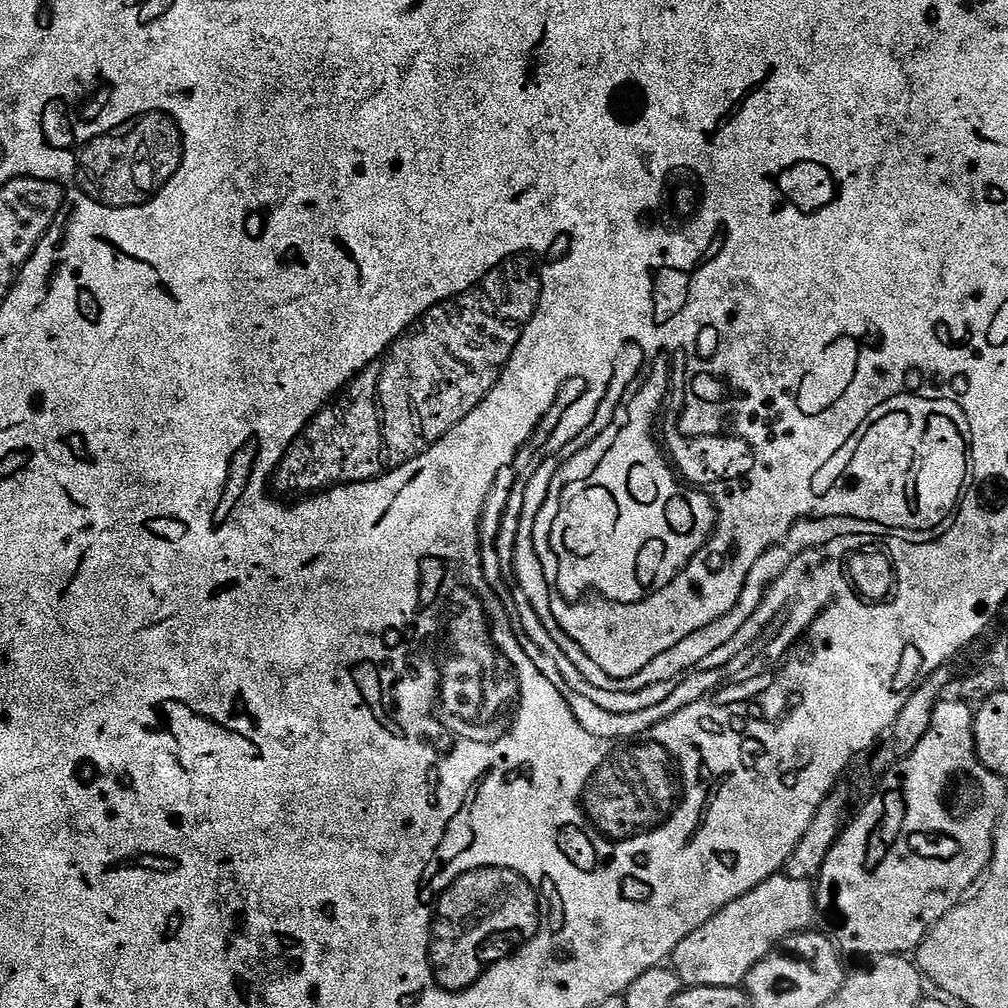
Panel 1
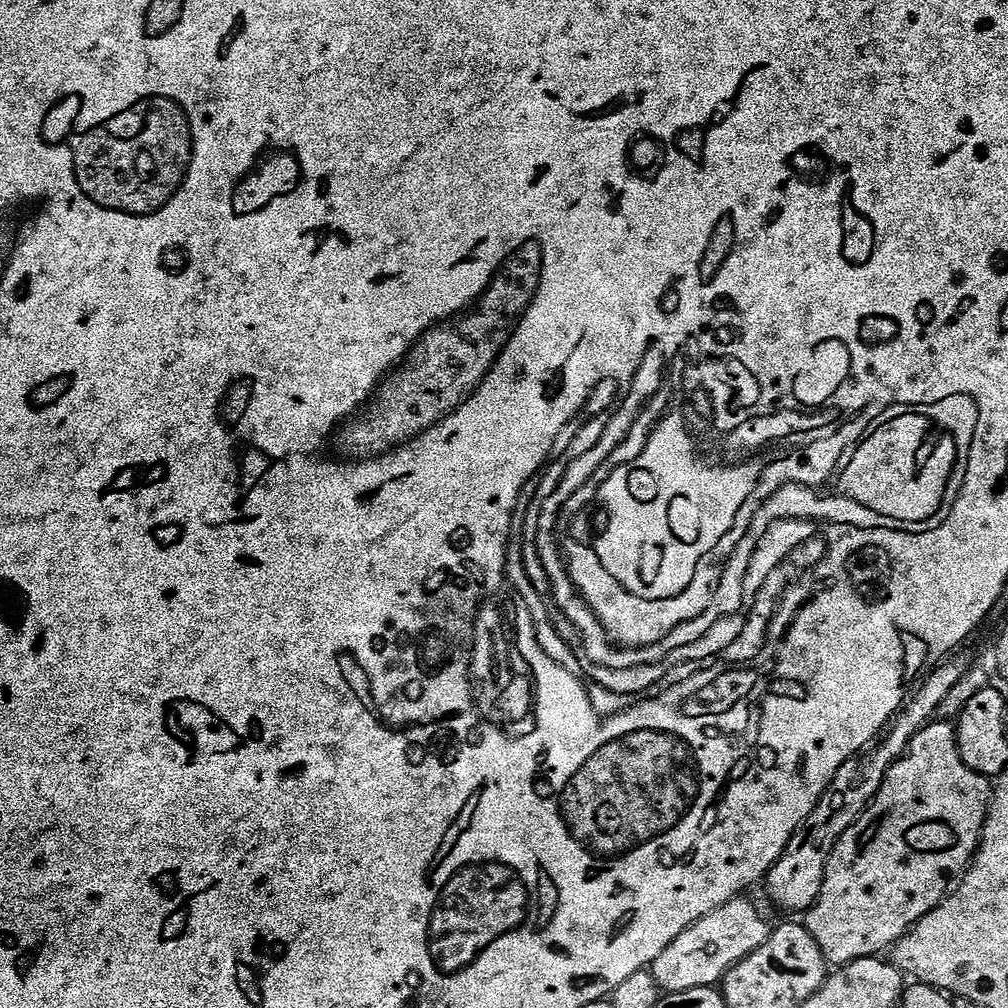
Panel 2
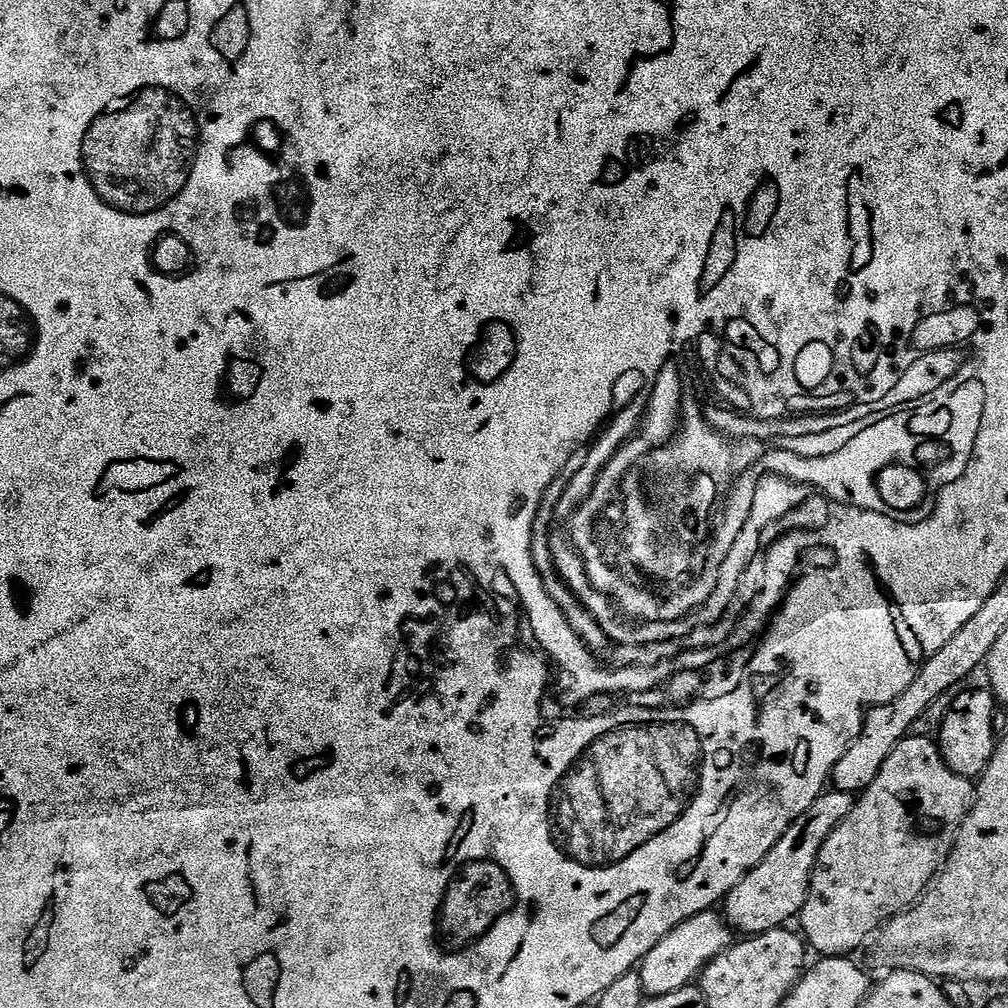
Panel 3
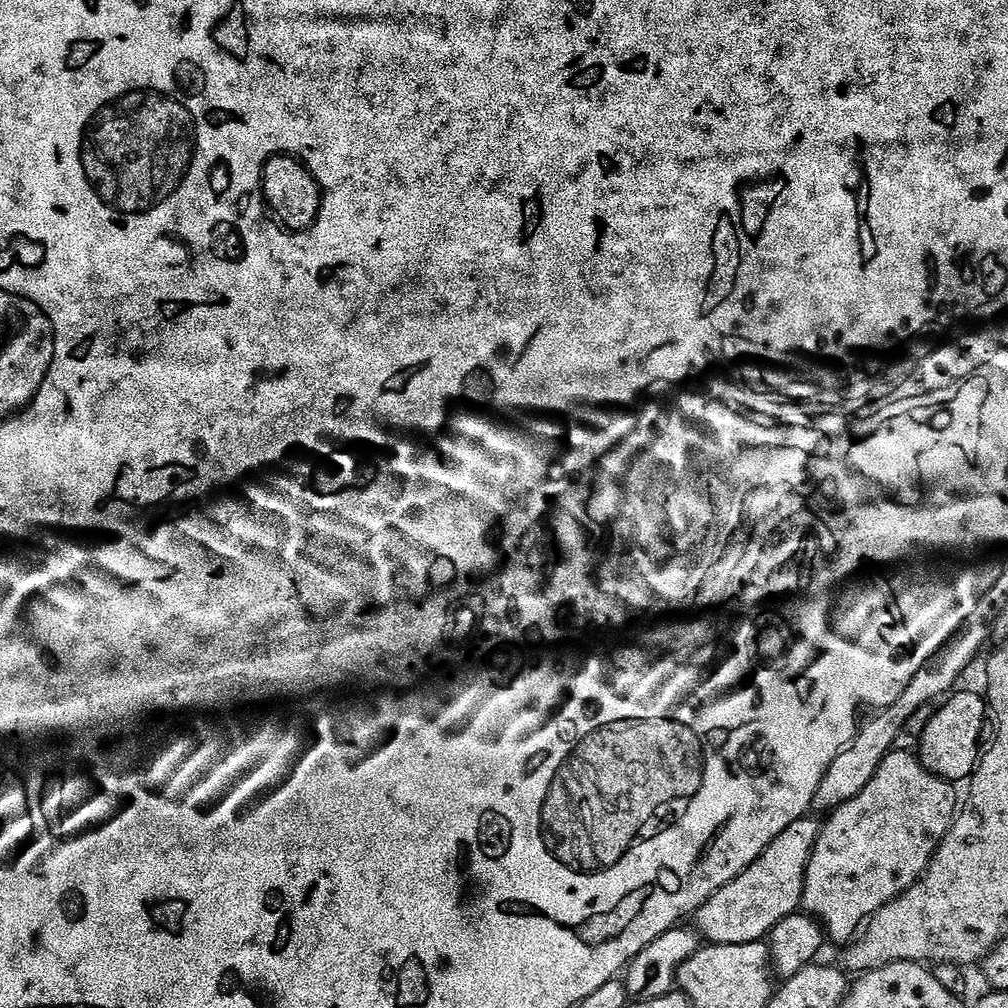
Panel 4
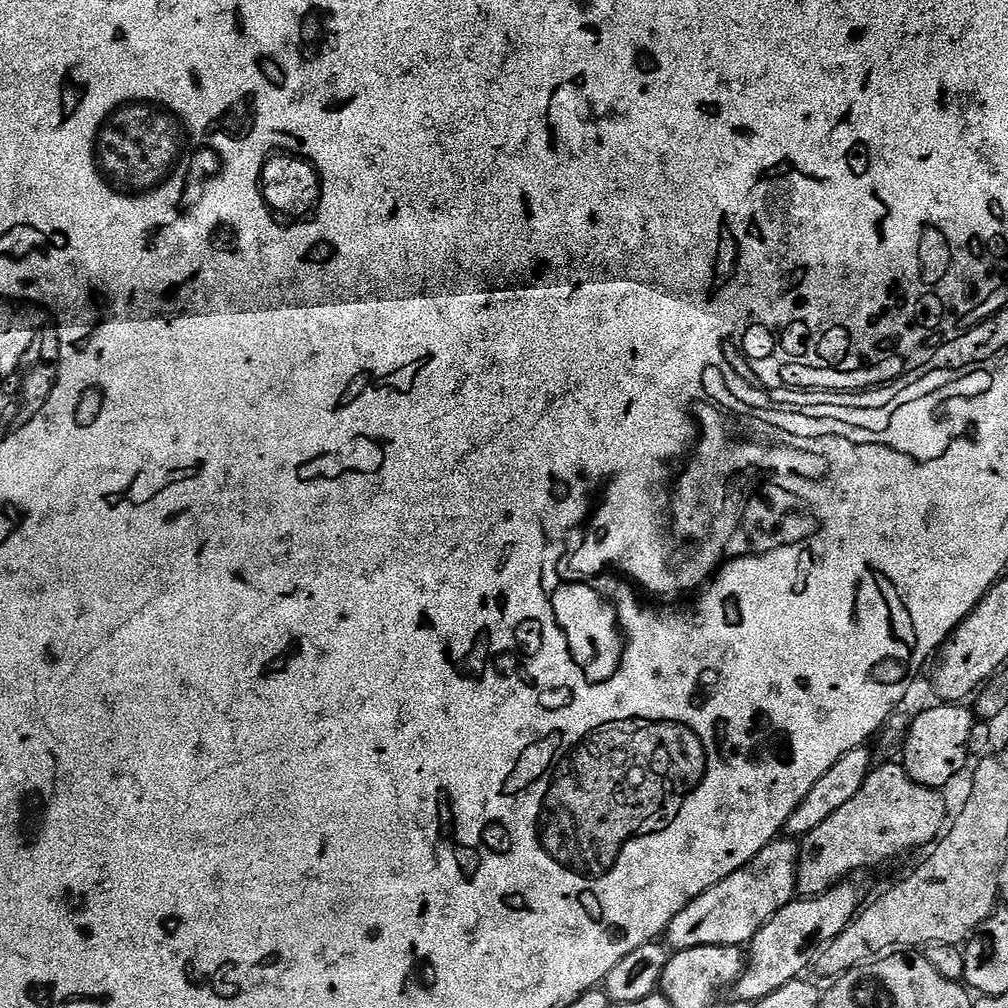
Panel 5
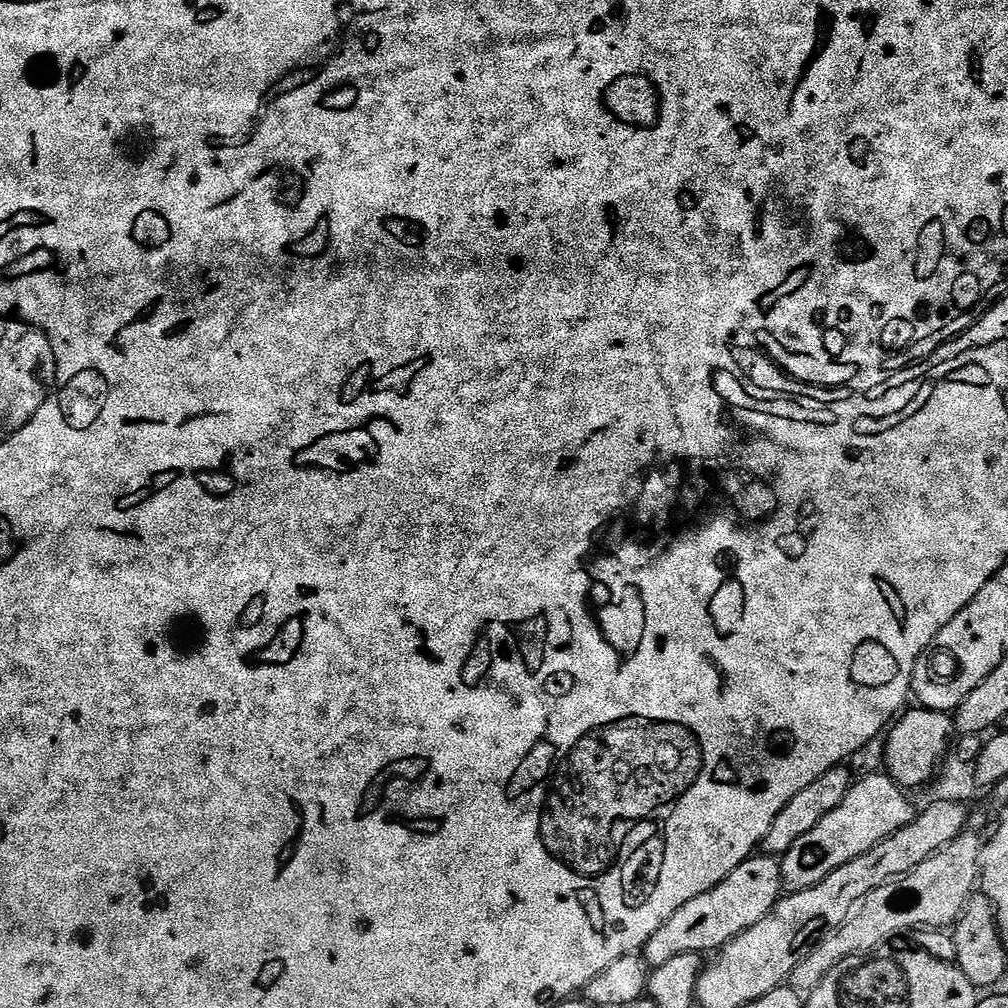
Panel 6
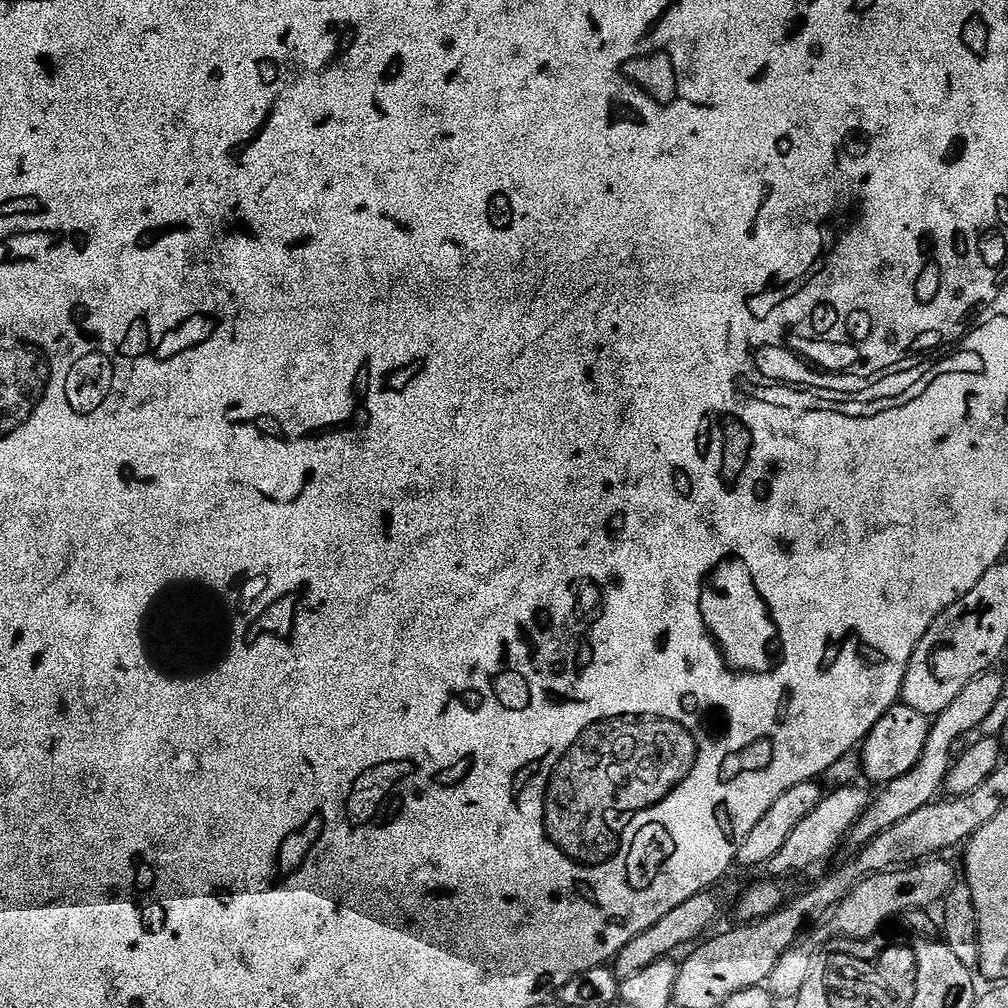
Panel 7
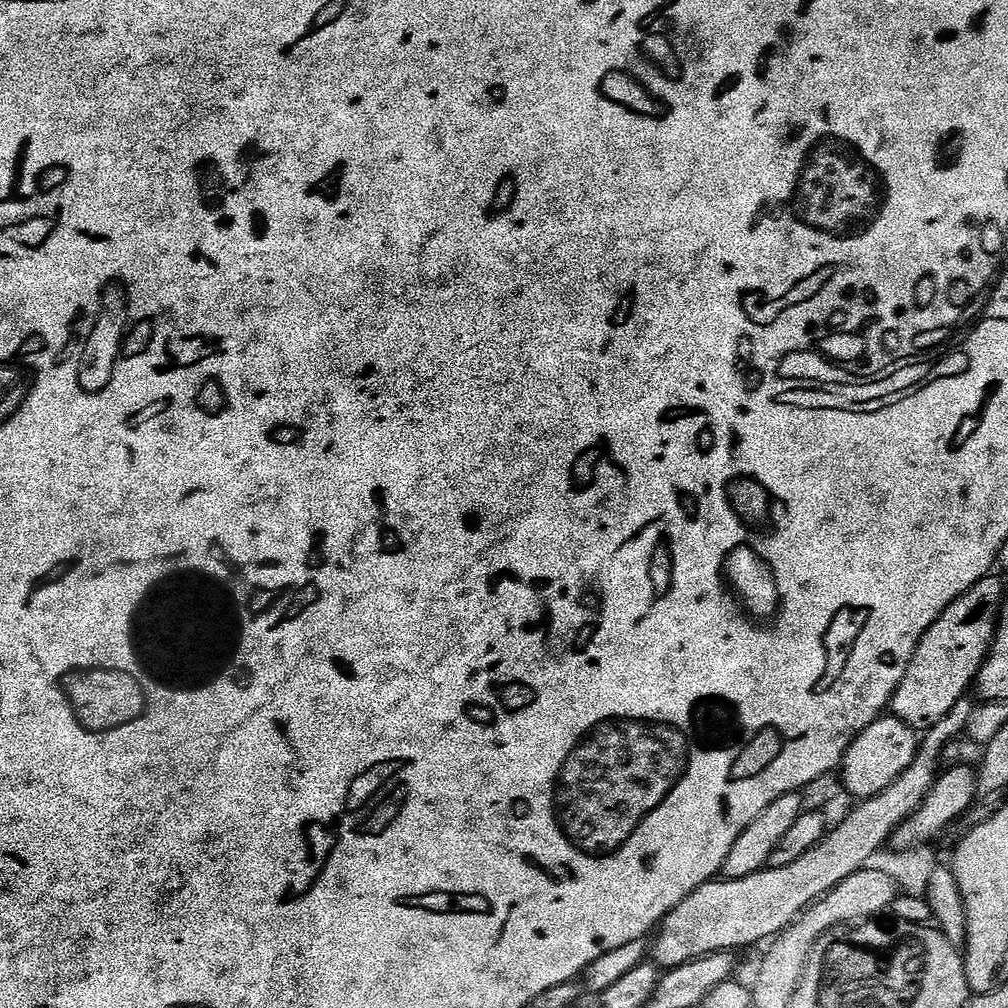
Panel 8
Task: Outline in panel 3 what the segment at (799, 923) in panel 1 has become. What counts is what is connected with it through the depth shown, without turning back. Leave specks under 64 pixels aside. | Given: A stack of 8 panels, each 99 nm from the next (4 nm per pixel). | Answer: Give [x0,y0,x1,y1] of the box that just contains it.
[638,910,734,996]

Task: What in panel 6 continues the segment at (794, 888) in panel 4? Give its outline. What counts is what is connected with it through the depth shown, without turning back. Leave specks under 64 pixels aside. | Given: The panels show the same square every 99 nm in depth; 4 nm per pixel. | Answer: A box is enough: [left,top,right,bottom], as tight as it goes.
[642,854,780,969]

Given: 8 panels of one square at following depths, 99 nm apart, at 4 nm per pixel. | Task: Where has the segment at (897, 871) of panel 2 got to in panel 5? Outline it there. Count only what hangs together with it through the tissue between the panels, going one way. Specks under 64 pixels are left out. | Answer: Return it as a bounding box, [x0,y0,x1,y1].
[797,763,948,898]

